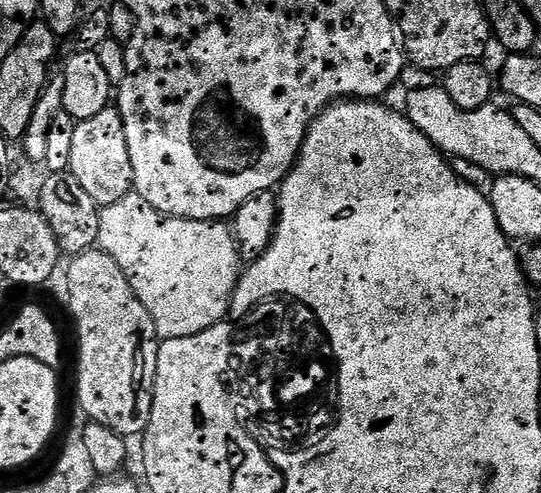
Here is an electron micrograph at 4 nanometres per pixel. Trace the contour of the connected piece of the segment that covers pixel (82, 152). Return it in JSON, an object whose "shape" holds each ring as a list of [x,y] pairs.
{"shape":[[[109,107],[90,119],[76,122],[70,172],[74,179],[78,179],[82,191],[94,199],[97,207],[118,203],[118,199],[133,192],[130,151],[126,147],[126,131],[119,108]]]}

